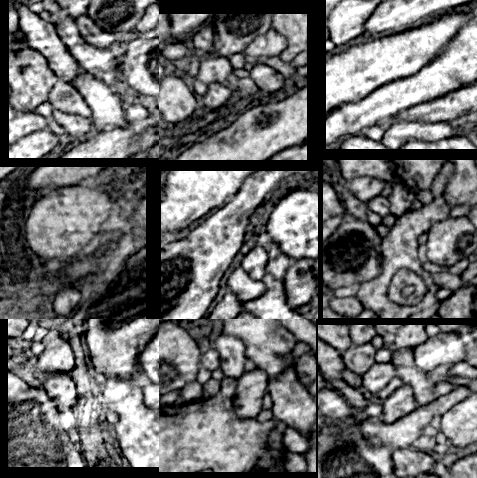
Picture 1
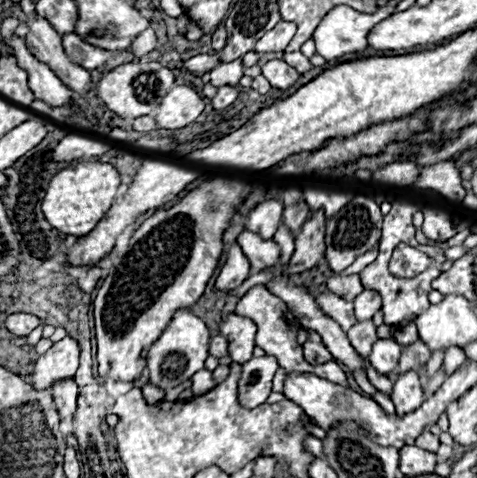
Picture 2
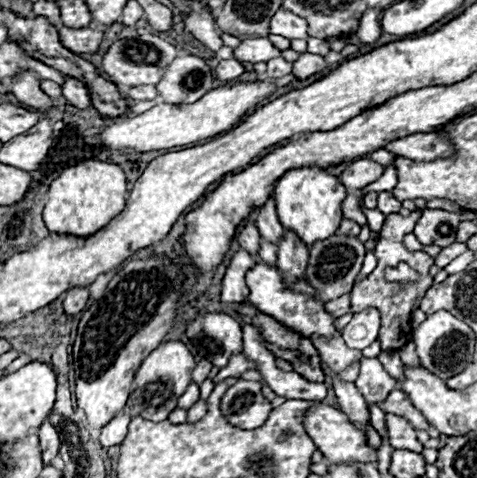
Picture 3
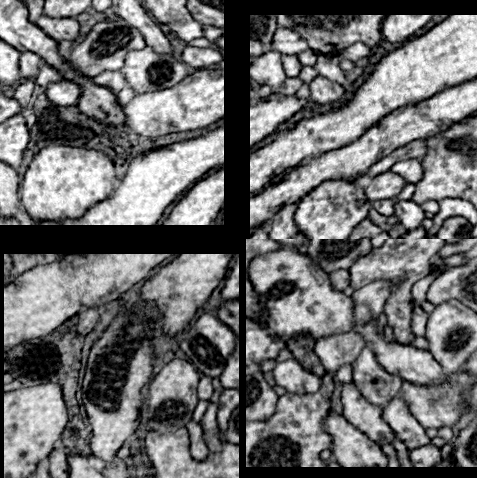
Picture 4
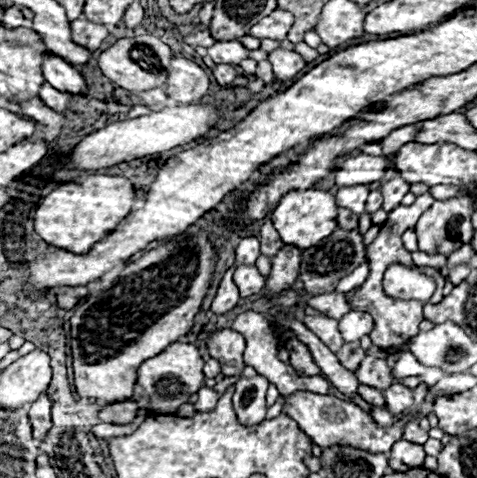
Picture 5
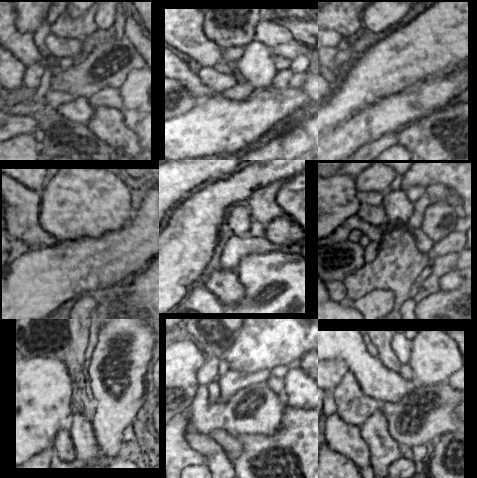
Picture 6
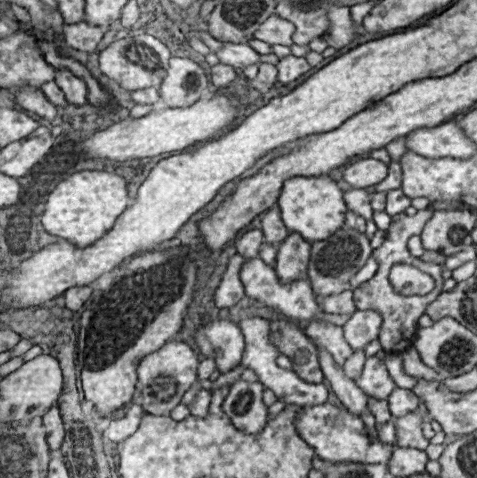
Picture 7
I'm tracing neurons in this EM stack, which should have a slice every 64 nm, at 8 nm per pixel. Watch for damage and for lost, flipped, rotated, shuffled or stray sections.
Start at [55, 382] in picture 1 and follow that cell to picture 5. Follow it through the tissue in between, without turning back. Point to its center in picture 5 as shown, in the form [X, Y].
[40, 409]

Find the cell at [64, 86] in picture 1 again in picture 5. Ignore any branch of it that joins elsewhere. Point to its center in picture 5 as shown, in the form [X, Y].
[54, 98]

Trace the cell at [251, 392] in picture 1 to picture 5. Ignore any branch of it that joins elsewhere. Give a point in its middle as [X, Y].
[249, 398]

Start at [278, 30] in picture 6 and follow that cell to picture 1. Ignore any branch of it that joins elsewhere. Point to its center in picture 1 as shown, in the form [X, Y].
[272, 44]

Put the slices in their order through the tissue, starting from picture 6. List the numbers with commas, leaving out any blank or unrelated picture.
6, 4, 3, 7, 5, 2, 1

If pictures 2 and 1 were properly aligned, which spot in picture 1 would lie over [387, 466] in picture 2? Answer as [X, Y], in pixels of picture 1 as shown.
[379, 475]

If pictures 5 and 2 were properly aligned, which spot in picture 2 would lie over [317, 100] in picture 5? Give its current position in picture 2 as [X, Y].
[321, 112]

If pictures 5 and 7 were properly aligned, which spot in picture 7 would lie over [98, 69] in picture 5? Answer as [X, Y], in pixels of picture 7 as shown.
[97, 71]

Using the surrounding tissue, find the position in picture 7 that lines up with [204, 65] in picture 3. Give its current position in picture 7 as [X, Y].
[195, 67]

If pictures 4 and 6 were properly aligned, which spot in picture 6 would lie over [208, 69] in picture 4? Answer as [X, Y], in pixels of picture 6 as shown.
[223, 94]

